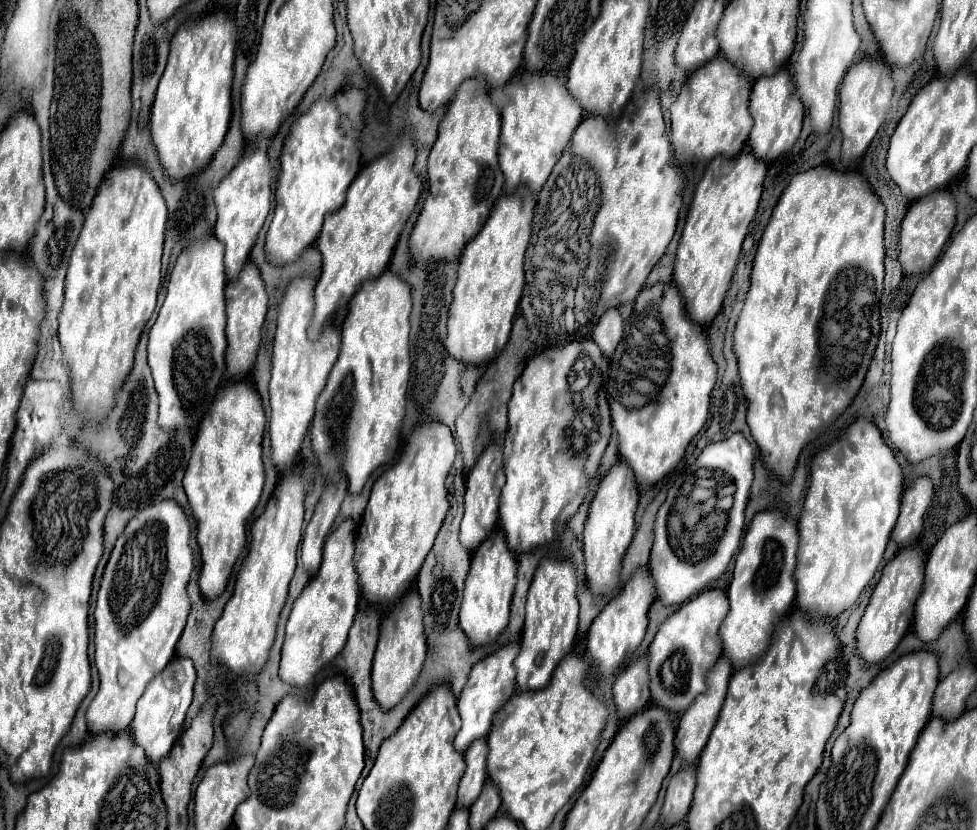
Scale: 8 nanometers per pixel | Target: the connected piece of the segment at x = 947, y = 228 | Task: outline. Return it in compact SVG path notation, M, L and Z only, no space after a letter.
M934 191L928 197L922 197L920 201L914 201L902 221L900 227L900 251L898 261L902 265L902 271L908 275L920 275L932 269L938 255L942 253L956 217L956 201L952 193L948 191Z

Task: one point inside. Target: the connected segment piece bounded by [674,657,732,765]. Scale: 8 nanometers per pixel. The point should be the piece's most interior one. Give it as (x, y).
(696, 724)

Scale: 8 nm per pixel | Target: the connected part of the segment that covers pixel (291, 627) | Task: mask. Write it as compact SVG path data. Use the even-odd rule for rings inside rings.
M348 519L328 537L324 545L324 561L320 573L306 585L296 599L286 623L286 639L282 647L280 679L306 689L324 663L330 663L346 645L348 631L358 611L358 581L352 565L354 557L354 523Z

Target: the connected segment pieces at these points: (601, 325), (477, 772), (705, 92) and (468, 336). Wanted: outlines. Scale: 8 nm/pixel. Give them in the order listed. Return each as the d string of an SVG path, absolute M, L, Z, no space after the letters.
M612 307L598 321L596 329L592 331L592 339L598 343L598 347L602 349L602 353L606 357L612 357L612 353L616 351L616 347L622 339L622 333L624 333L624 321L622 321L618 309Z
M486 739L474 741L466 753L466 771L464 777L460 779L460 787L458 787L458 807L470 807L476 797L480 795L484 781L486 781L486 755L488 755L488 745Z
M716 57L716 61L710 61L704 65L704 69L692 73L670 107L674 165L684 165L690 161L712 161L718 155L736 157L752 129L752 117L748 113L750 91L752 81L748 81L724 57Z
M526 189L500 197L480 233L466 245L458 267L454 301L448 311L448 353L466 365L486 365L496 359L512 329L514 315L524 289L524 253L532 233L532 215L536 201Z

